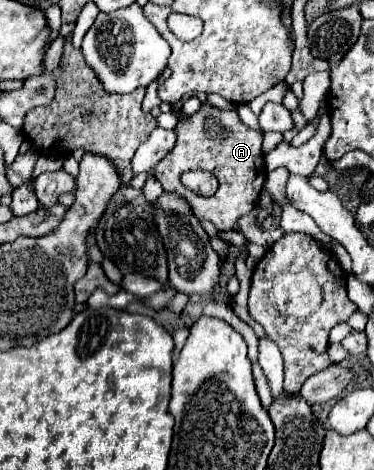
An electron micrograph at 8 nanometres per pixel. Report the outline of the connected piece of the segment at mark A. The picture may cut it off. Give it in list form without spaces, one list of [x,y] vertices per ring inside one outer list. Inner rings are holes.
[[[204,103],[196,115],[190,115],[186,121],[180,121],[176,125],[176,135],[178,135],[176,147],[154,169],[156,179],[162,183],[164,191],[176,191],[178,195],[182,195],[190,203],[190,211],[194,211],[198,219],[208,219],[216,225],[216,229],[230,231],[240,215],[246,215],[256,207],[260,191],[266,181],[266,167],[262,157],[262,133],[246,127],[238,117],[236,109],[220,111],[210,103]],[[208,119],[222,127],[224,131],[222,139],[210,139],[204,127]],[[188,169],[206,169],[214,173],[214,177],[220,183],[218,191],[212,197],[198,197],[196,193],[188,191],[180,183],[180,173]]]

